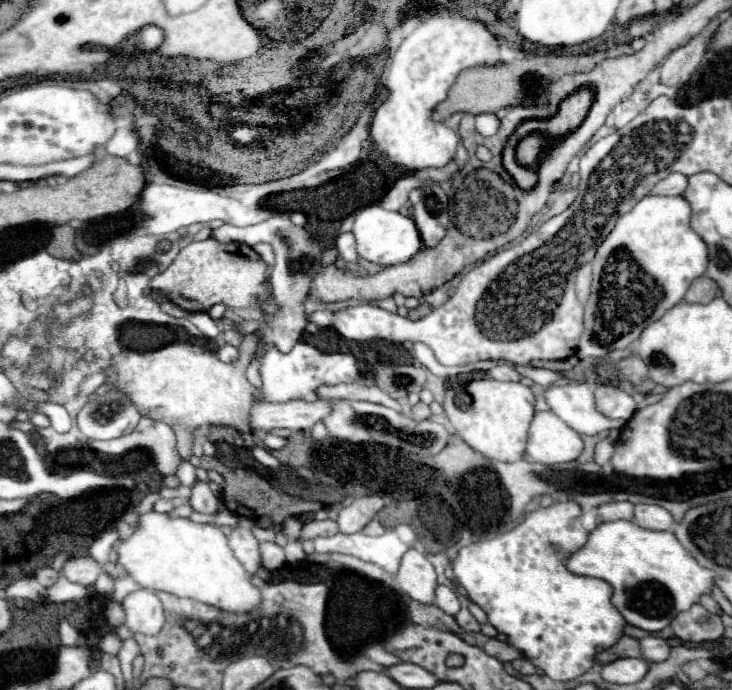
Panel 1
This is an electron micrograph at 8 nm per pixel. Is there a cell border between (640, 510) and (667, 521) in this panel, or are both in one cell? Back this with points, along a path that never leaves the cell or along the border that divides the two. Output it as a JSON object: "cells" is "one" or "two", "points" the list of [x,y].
{"cells":"one","points":[[651,515]]}

